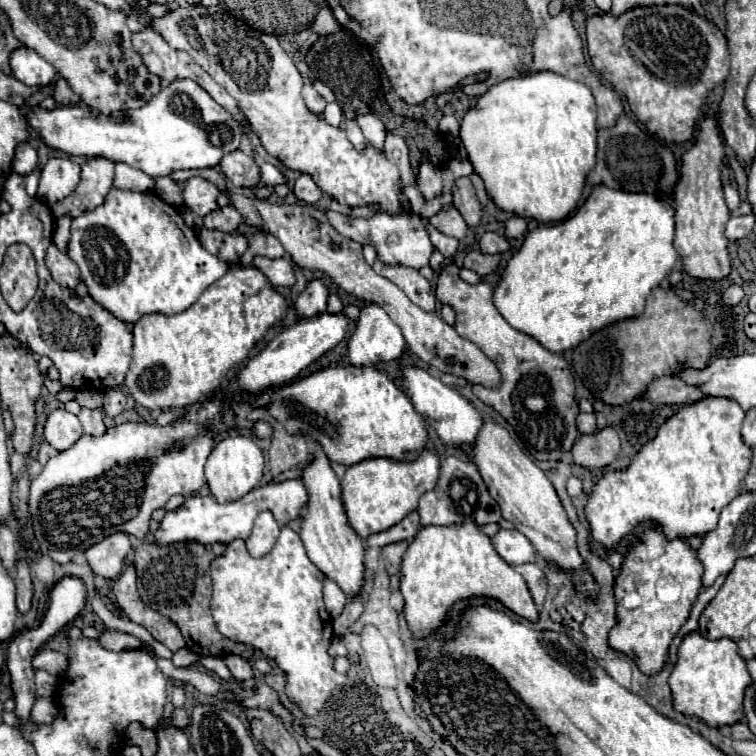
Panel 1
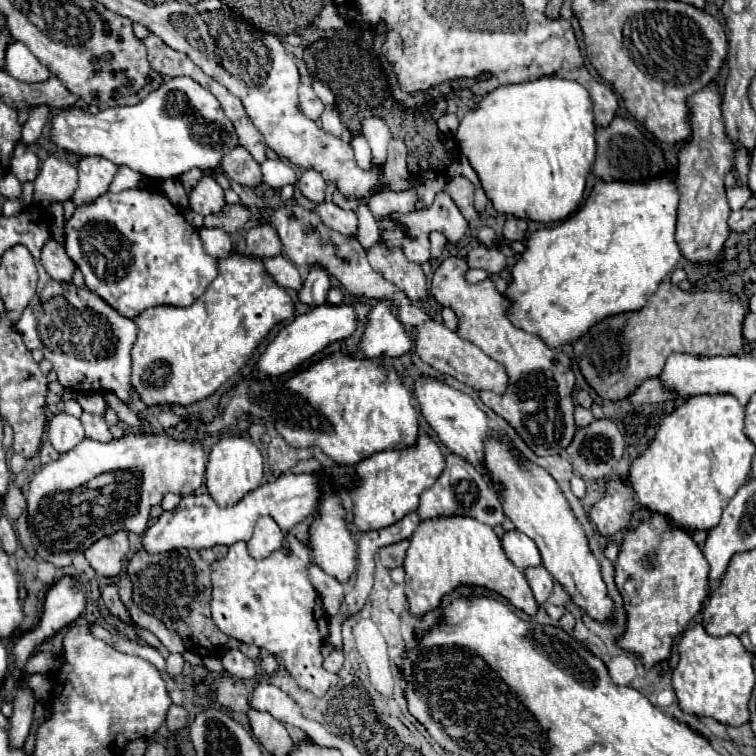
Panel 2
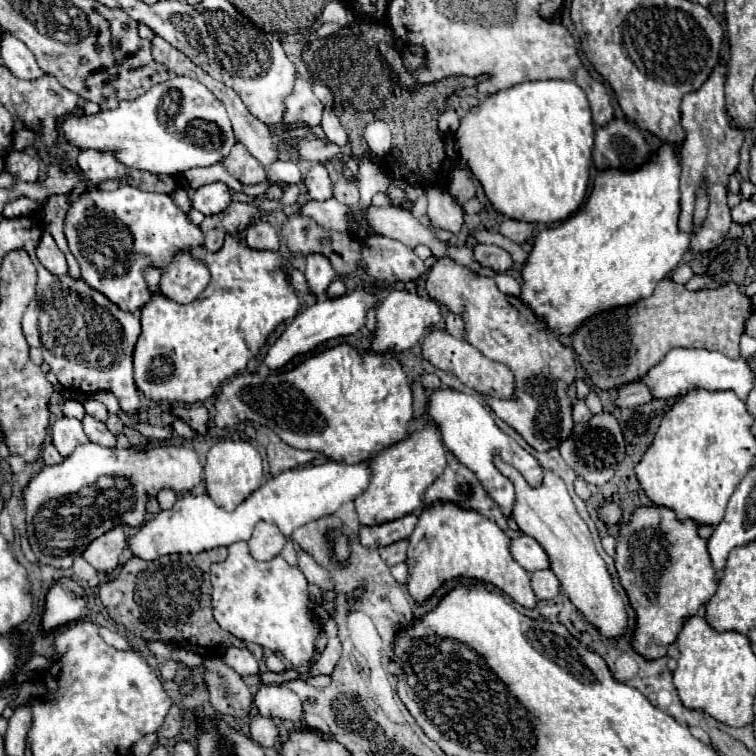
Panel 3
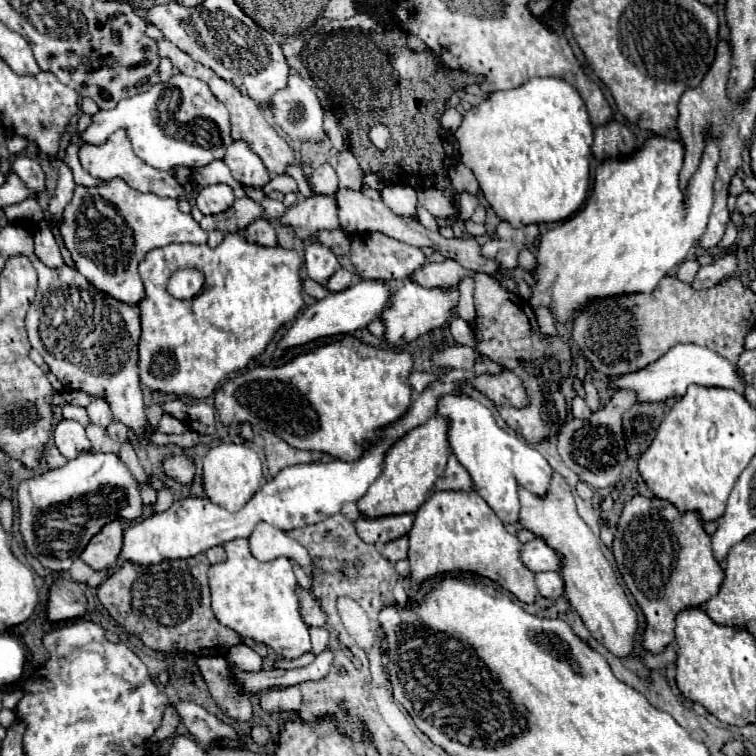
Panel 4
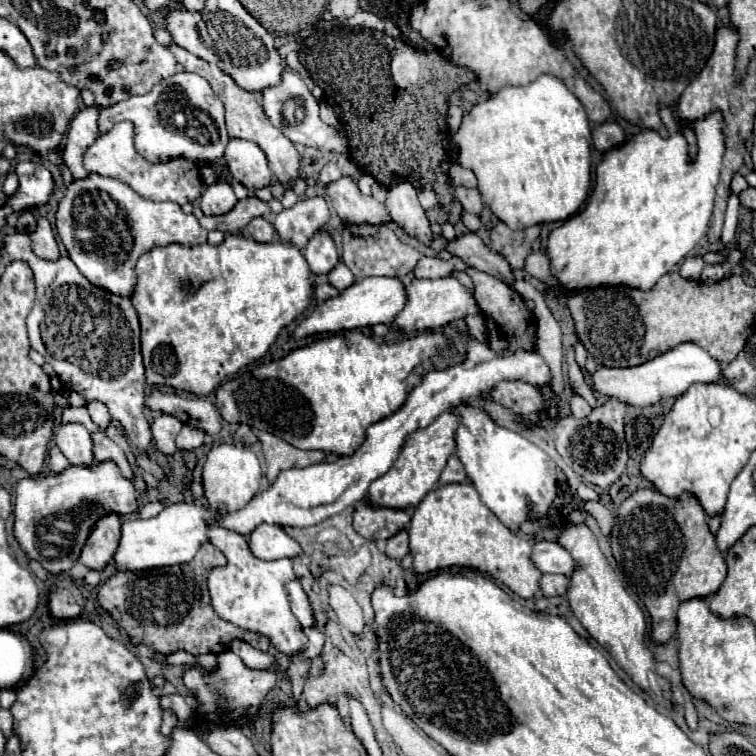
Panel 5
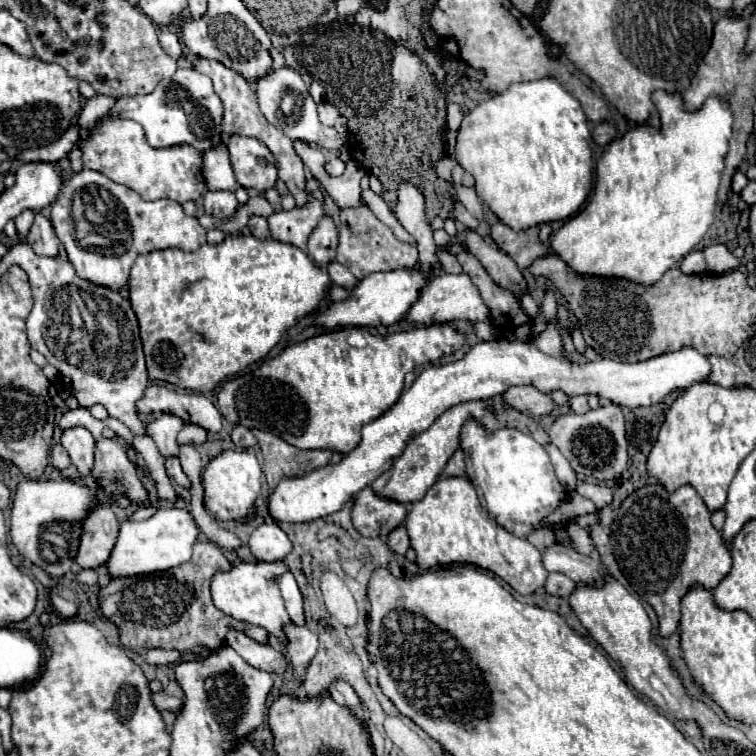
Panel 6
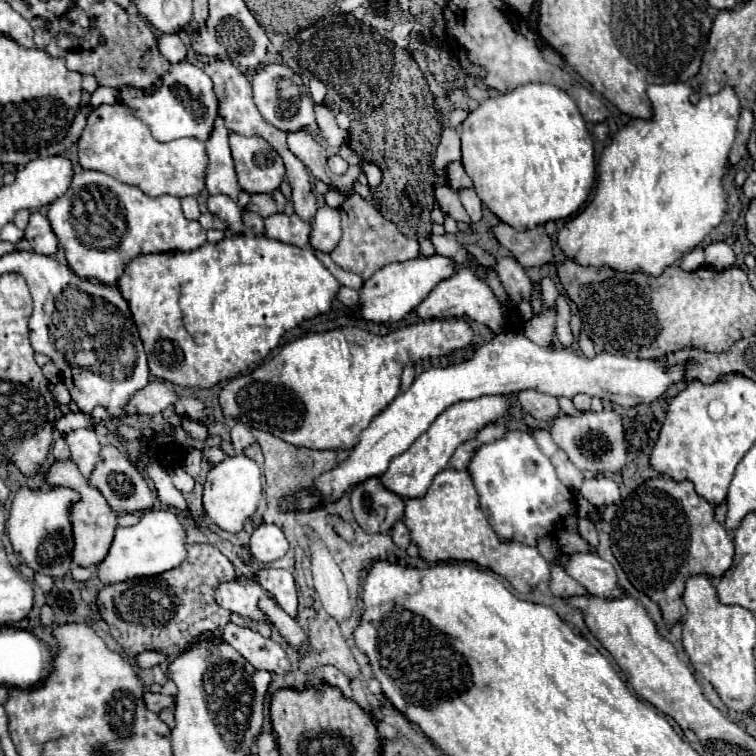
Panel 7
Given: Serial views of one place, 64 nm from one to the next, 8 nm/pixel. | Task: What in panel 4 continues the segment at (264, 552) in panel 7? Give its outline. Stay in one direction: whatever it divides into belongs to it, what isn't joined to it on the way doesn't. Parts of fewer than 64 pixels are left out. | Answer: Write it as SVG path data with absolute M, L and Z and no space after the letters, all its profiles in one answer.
M260 522L248 540L250 540L250 550L254 558L268 562L268 560L286 556L286 558L296 560L304 568L304 572L312 576L314 564L308 556L308 550L304 552L304 548L296 540L292 540L284 530L270 526L266 522Z

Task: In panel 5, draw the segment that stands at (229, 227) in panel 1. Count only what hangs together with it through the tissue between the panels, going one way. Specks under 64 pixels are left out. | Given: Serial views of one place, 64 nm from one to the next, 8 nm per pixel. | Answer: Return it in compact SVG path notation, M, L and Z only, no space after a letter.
M248 196L246 200L240 200L228 214L204 216L200 224L206 230L222 230L228 234L238 234L256 216L270 216L270 206L256 196Z

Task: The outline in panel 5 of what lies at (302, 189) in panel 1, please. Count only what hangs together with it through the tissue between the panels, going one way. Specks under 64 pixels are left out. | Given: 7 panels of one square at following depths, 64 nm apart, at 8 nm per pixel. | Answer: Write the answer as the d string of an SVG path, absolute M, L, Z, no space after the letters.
M328 162L324 168L322 168L322 172L320 172L320 184L322 186L326 186L326 184L330 184L330 182L334 182L334 180L338 180L342 176L342 172L340 172L340 168L338 168L338 164L336 162Z

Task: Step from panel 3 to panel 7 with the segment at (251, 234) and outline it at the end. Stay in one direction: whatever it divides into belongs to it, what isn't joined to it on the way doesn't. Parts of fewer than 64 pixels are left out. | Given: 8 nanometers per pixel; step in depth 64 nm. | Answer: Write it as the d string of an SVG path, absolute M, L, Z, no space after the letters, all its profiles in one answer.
M242 212L242 220L244 220L244 226L252 228L258 236L264 234L264 220L256 216L256 212Z

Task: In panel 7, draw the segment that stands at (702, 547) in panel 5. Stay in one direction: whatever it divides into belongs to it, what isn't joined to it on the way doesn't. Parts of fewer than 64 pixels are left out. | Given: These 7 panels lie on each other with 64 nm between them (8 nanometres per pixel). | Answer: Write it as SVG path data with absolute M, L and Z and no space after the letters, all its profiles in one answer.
M656 476L638 486L616 510L612 528L612 554L622 570L640 592L660 604L668 626L676 624L684 614L682 592L686 578L706 574L720 578L734 558L732 534L714 518L714 506L700 498L690 480L672 480Z

